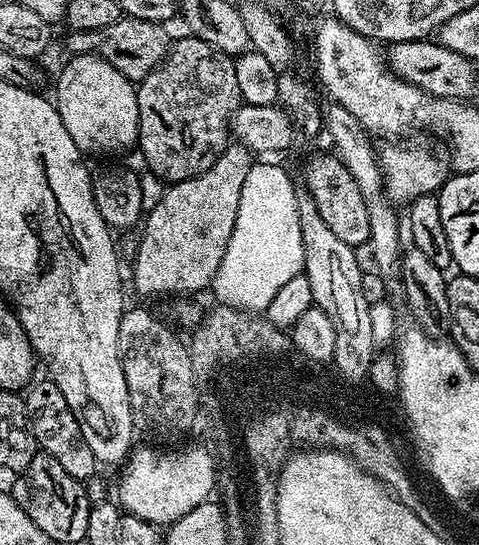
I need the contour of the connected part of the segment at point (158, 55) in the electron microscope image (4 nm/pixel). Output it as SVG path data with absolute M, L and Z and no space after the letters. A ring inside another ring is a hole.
M121 18L110 26L99 28L99 30L90 30L89 32L69 31L67 33L68 52L82 55L95 53L114 69L120 71L126 79L131 82L139 82L146 78L146 74L150 74L150 70L157 68L168 55L170 47L168 30L163 24Z

